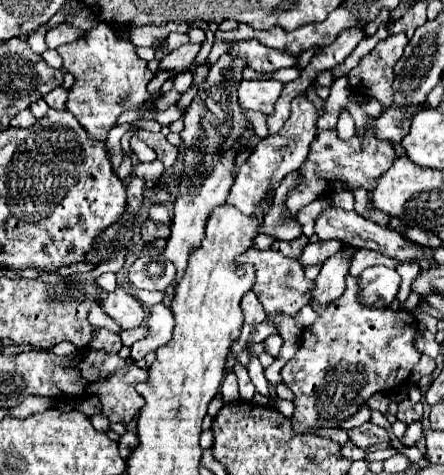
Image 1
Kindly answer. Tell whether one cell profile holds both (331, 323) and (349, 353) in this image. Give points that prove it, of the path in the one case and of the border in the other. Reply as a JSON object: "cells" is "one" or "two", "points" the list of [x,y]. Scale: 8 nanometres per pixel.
{"cells":"one","points":[[342,345]]}

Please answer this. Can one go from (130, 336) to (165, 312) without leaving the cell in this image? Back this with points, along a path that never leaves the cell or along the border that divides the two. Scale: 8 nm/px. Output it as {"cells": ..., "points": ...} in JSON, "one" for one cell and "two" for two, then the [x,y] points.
{"cells":"two","points":[[131,348],[131,346],[134,343],[143,340],[148,335],[148,329],[144,324]]}

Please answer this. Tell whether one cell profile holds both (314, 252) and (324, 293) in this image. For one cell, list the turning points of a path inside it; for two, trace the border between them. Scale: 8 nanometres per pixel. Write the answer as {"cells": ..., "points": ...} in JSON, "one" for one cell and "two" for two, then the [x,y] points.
{"cells":"two","points":[[322,265],[331,255],[340,251],[344,244]]}

